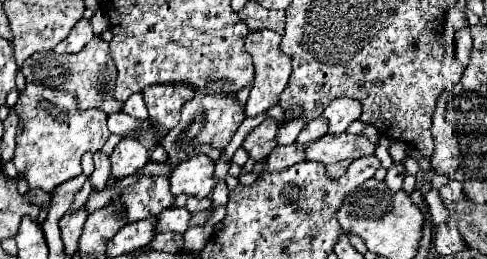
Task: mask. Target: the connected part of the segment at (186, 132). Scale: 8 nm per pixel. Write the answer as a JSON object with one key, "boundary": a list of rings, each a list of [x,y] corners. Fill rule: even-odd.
{"boundary":[[[196,92],[194,98],[184,104],[178,126],[172,128],[172,132],[168,132],[160,140],[160,144],[164,146],[164,150],[168,154],[166,164],[176,168],[200,144],[210,144],[220,150],[226,148],[226,144],[232,140],[232,136],[236,134],[236,130],[244,118],[246,118],[244,108],[240,106],[238,100],[232,100],[230,94],[200,94],[200,92]]]}

